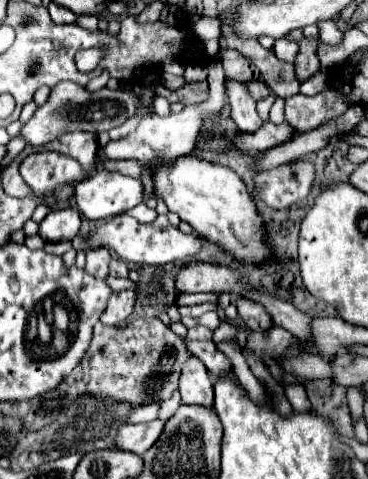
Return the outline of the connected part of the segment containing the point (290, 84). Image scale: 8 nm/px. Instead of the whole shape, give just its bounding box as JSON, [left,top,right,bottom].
[222,27,300,99]

